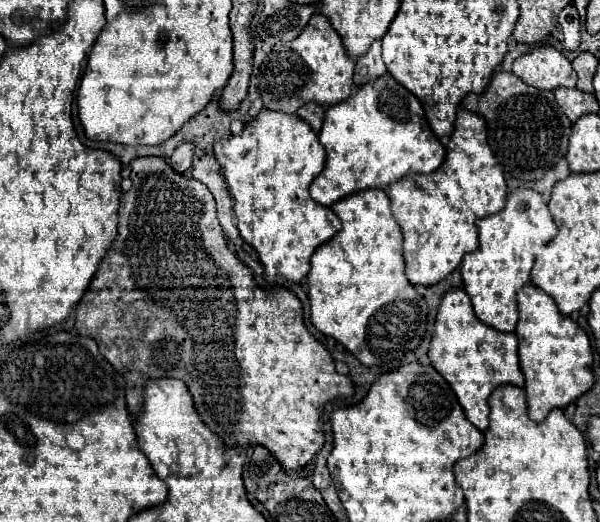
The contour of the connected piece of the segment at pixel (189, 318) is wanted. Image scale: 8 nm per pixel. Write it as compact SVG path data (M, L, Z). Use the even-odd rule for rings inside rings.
M144 156L144 158L134 158L130 162L132 168L132 190L126 192L120 200L120 222L118 222L118 236L110 248L110 252L106 254L106 258L100 262L98 272L94 274L90 288L86 290L84 298L80 300L80 304L76 306L76 330L80 336L88 336L94 338L100 354L106 356L106 360L128 380L126 384L126 400L128 400L128 408L132 412L134 418L140 416L142 404L144 404L144 388L150 380L156 378L180 378L182 382L186 382L190 396L194 400L194 406L202 418L202 422L214 432L218 434L218 438L226 444L226 448L236 448L236 446L264 446L266 450L270 450L276 460L280 462L280 466L290 474L294 470L304 468L306 464L310 464L314 460L314 456L322 450L324 446L324 432L322 432L322 422L320 416L324 412L324 408L340 398L348 398L354 396L354 386L352 380L348 376L340 376L334 368L334 360L328 354L328 350L316 340L312 338L312 334L306 330L304 320L302 320L302 304L296 298L296 294L292 294L286 288L278 288L278 290L262 290L260 286L256 286L254 276L250 272L248 266L244 266L234 252L228 250L224 232L218 224L216 218L216 202L212 192L198 180L194 178L186 178L178 172L174 172L168 162L164 158L156 158L156 156Z

